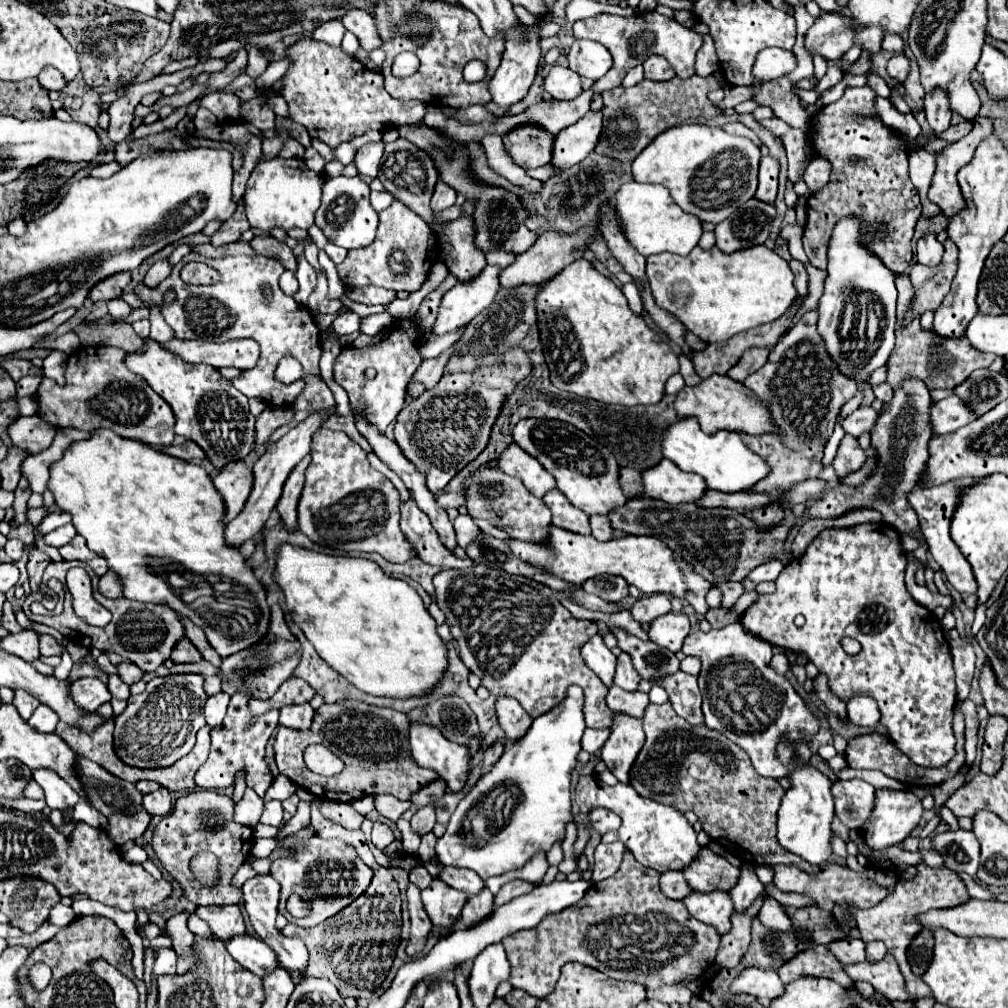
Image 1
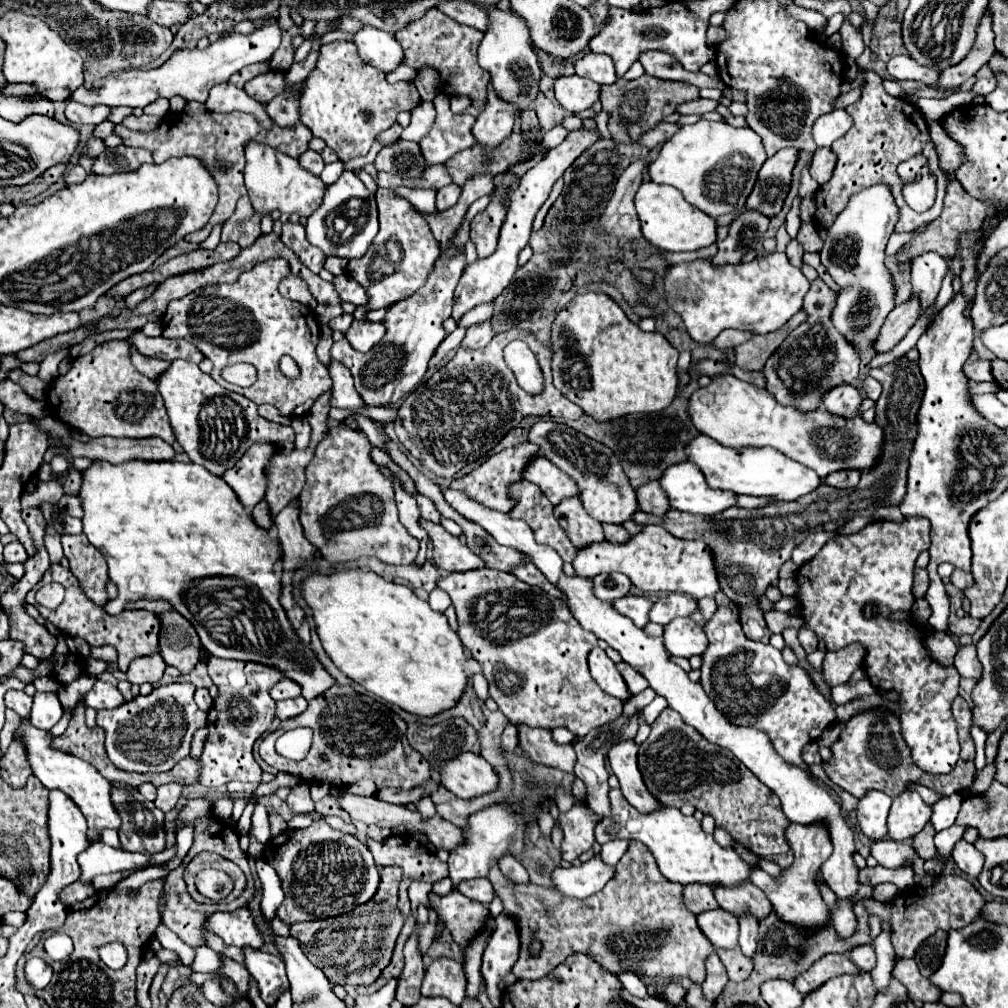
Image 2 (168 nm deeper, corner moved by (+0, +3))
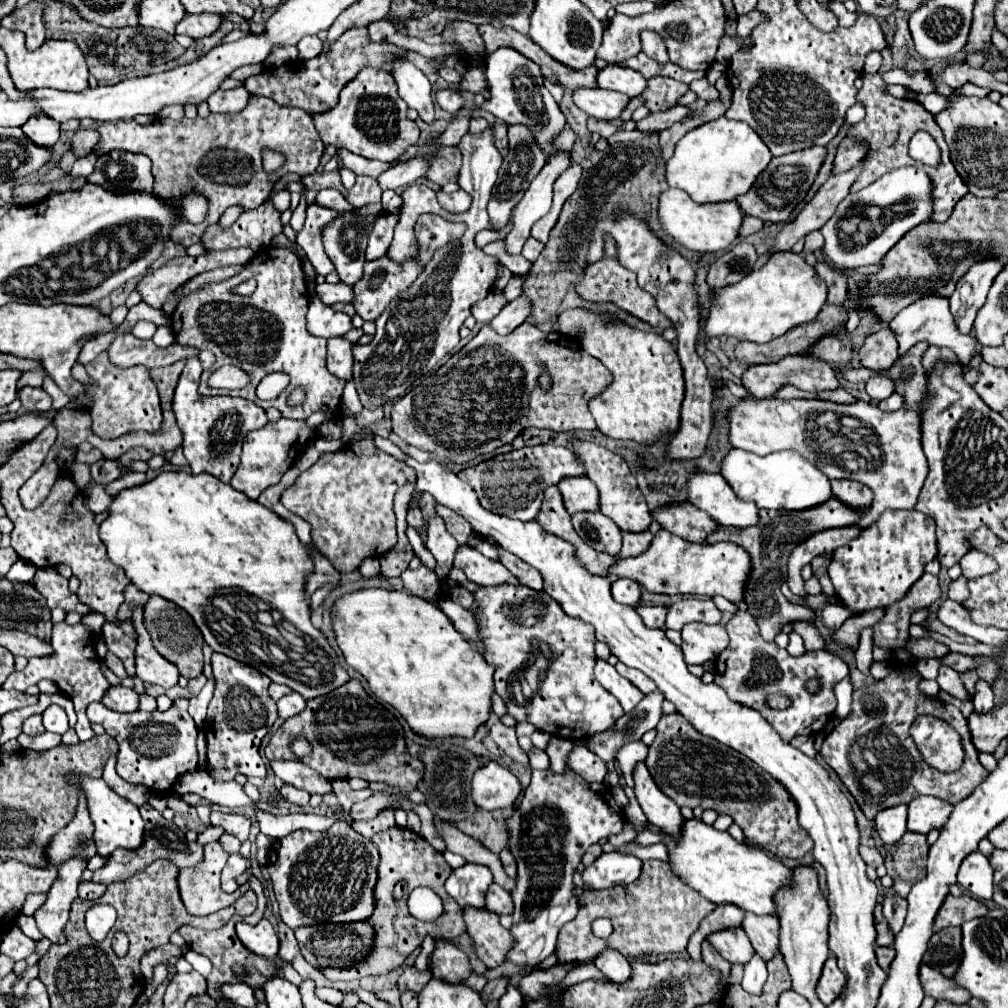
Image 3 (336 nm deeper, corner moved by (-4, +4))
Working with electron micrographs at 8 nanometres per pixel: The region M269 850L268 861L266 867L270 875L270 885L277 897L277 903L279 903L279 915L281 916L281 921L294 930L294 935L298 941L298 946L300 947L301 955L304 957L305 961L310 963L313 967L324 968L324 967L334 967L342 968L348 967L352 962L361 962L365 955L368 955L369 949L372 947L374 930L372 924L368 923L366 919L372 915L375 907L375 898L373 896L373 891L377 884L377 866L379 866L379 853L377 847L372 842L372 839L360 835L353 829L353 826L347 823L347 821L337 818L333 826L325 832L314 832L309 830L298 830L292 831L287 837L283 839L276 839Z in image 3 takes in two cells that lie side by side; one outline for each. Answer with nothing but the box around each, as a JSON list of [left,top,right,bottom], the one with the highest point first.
[[266,818,379,929],[294,920,374,968]]

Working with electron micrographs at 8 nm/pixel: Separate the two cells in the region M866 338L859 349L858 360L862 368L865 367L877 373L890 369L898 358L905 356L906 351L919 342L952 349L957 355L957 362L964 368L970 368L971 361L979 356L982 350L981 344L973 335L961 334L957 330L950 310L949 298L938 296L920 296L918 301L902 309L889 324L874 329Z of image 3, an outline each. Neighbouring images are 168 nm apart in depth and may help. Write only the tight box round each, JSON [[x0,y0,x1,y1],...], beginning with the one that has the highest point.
[[889,296,982,368],[858,325,898,373]]

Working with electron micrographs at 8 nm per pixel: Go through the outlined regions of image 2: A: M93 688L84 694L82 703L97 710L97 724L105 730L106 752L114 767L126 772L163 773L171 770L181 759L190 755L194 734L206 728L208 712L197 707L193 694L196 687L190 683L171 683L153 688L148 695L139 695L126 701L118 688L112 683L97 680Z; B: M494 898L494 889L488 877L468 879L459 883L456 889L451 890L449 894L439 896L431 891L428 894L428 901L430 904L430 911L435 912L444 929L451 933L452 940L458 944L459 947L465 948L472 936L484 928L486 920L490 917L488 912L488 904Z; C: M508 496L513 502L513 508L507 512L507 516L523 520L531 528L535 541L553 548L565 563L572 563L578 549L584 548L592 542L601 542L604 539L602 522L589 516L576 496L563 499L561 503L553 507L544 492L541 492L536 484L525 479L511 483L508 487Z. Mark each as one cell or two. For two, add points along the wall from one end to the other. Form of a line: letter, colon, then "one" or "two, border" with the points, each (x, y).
A: two, border (125, 700), (120, 706), (102, 708), (97, 711)
B: two, border (456, 888), (471, 899), (487, 905)
C: two, border (554, 507), (554, 517), (577, 549)

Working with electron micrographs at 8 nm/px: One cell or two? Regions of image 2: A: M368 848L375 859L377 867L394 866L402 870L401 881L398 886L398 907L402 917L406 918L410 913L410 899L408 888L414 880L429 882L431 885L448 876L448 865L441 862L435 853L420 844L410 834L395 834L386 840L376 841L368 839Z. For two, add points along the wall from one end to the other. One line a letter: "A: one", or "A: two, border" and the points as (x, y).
A: one

